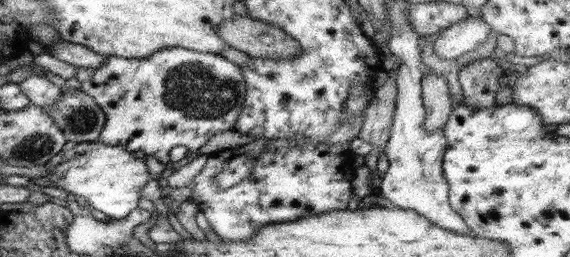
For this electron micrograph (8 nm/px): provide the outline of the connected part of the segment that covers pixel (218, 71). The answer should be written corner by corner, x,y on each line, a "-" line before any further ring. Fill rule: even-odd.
179,46
173,48
163,48
159,52
146,56
145,58
121,58
119,56
106,56
106,61
94,71
93,76
82,82
82,91
89,94
94,98
94,101
101,107
102,112
105,114
105,125
101,130
98,142
107,146
121,146
125,148
127,152
142,151
146,155
151,155
160,160
162,163
168,163
169,153
171,149
176,146
185,146
189,149
190,153
195,153
215,134
219,134
225,131
233,131
235,127
235,121
241,113
241,105
243,105
244,93
246,92
246,86
244,82
244,76
242,73
242,66
237,65
218,54
211,54
205,52
197,52
193,50
187,50

